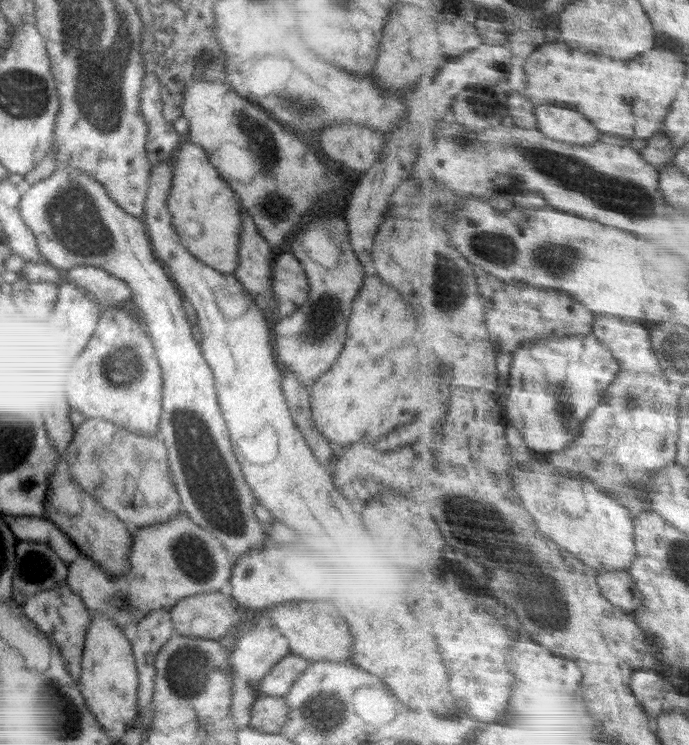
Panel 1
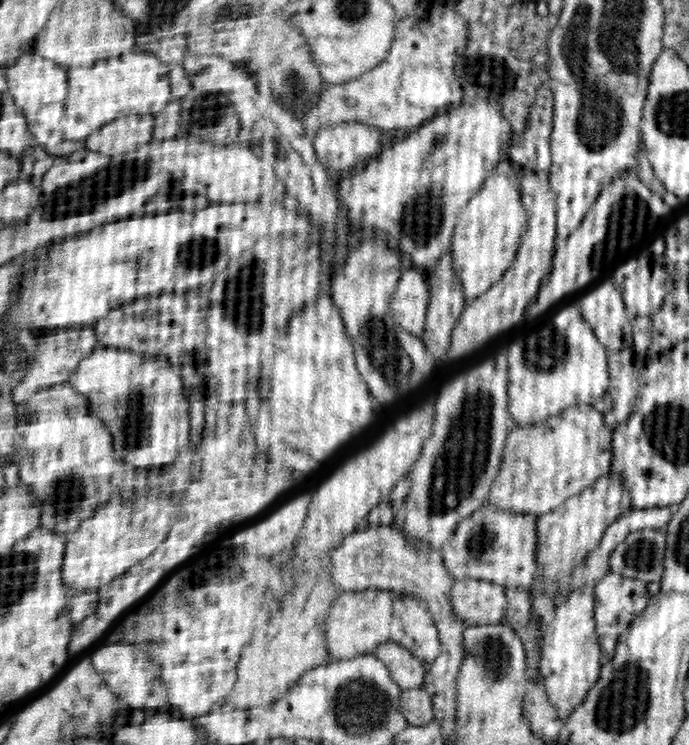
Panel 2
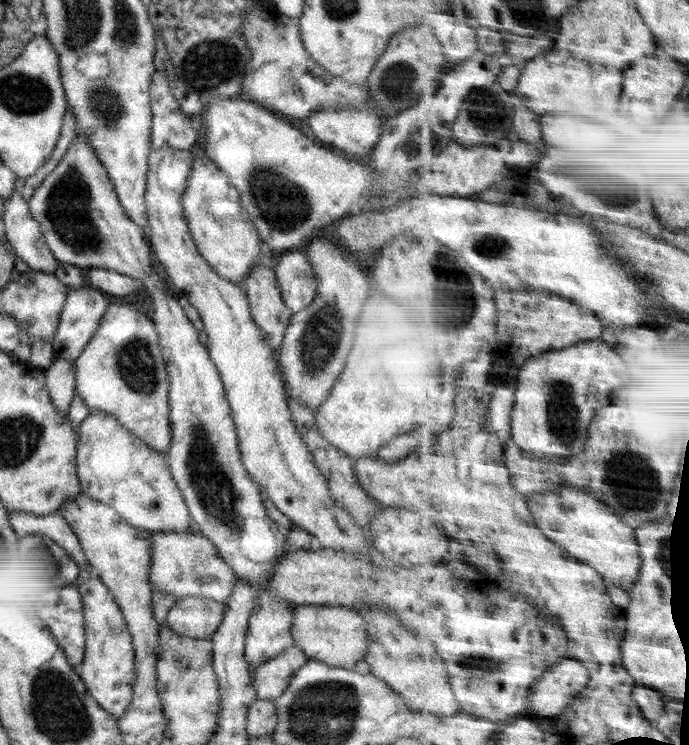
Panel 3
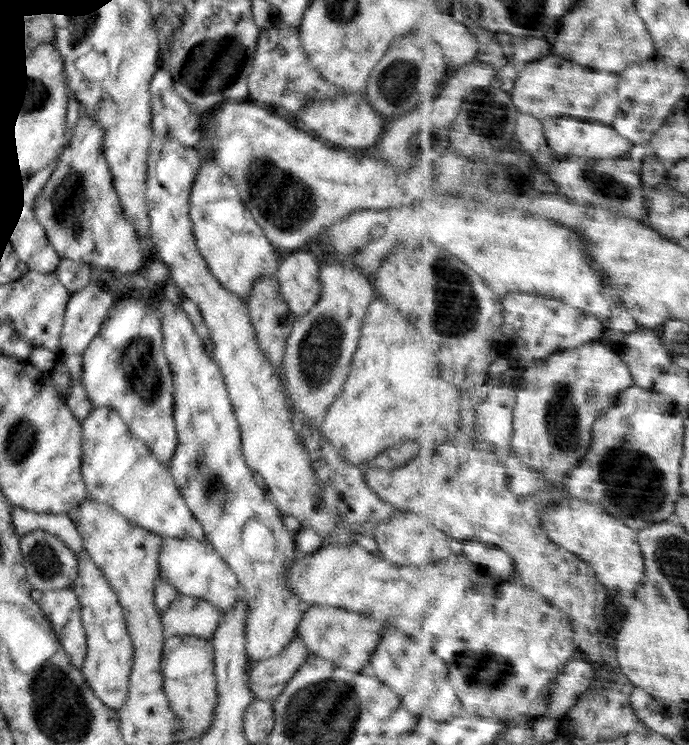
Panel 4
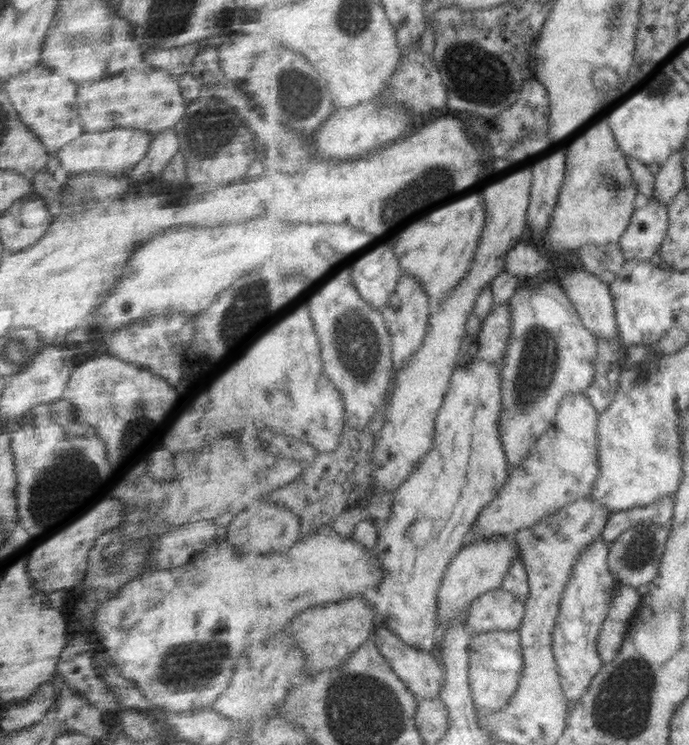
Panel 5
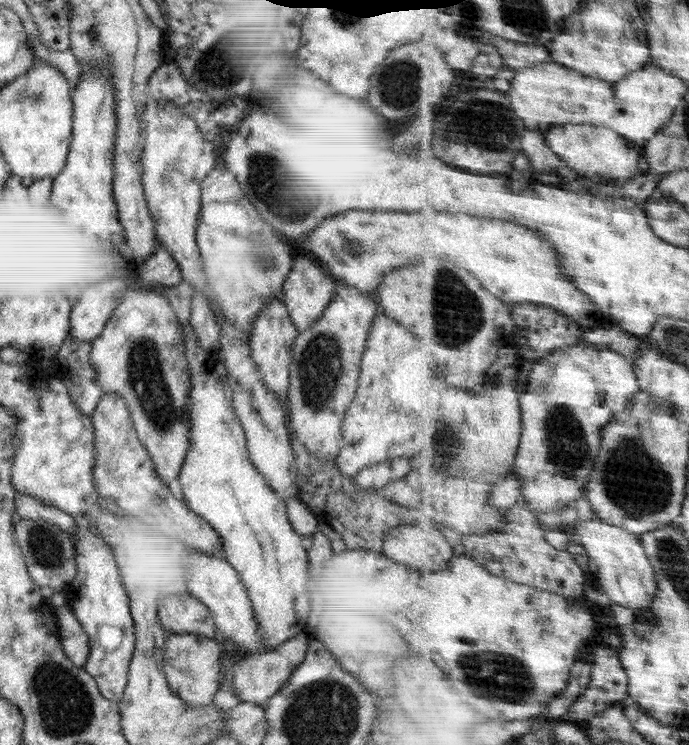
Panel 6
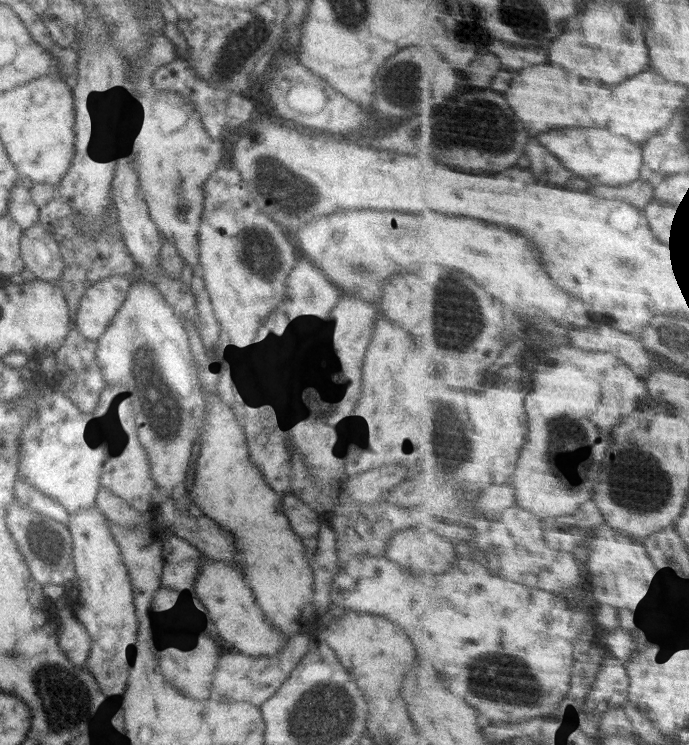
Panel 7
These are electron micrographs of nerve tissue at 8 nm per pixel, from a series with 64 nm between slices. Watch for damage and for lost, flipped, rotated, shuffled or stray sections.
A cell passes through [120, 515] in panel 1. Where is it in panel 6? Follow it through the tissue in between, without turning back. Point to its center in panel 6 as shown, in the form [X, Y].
[122, 470]

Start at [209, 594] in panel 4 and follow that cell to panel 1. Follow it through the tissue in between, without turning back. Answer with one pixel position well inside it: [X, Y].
[170, 561]

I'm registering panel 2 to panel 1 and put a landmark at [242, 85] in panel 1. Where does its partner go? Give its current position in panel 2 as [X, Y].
[453, 95]

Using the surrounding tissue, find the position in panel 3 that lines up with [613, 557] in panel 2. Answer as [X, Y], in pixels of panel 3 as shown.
[67, 568]

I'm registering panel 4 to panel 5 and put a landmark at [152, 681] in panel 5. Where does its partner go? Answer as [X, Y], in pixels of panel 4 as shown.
[529, 690]

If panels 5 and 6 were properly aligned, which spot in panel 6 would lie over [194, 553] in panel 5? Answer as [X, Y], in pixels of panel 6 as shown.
[484, 567]

